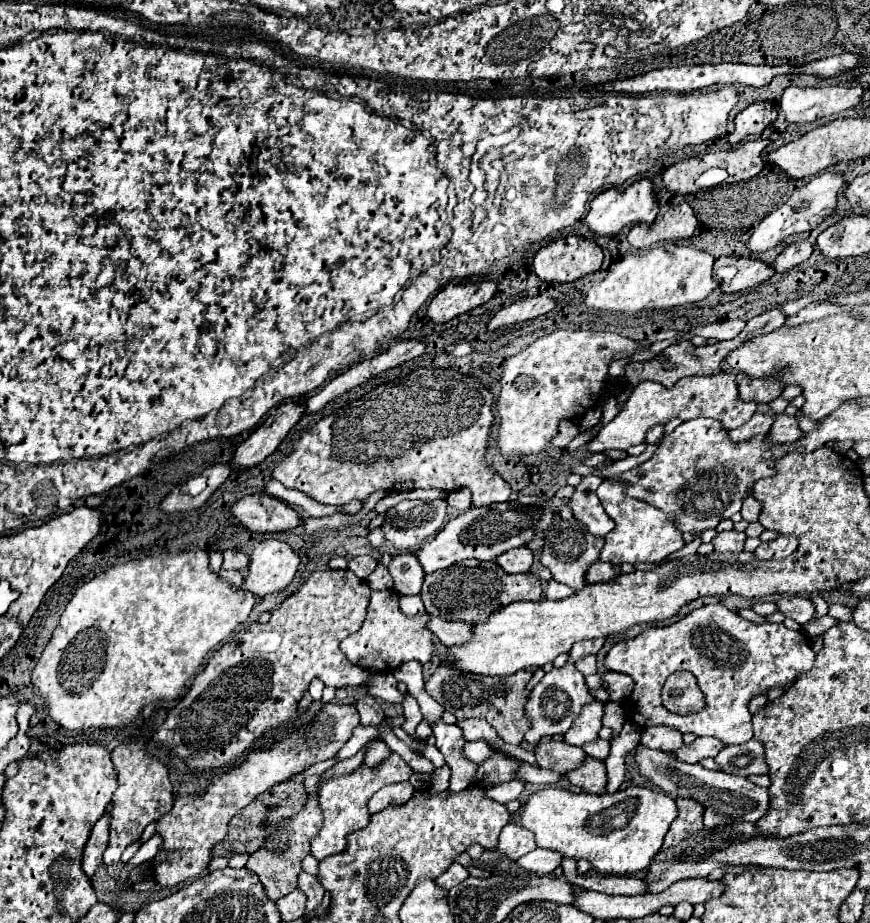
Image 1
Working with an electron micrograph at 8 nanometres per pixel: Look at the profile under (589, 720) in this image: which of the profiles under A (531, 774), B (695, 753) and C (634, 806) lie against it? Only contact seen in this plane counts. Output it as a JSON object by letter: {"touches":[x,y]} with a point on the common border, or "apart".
{"A":"apart","B":"apart","C":"apart"}

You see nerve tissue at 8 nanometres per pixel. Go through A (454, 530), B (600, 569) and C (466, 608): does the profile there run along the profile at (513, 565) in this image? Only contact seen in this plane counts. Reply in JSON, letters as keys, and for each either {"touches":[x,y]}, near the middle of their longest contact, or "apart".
{"A":{"touches":[510,549]},"B":"apart","C":{"touches":[508,571]}}

